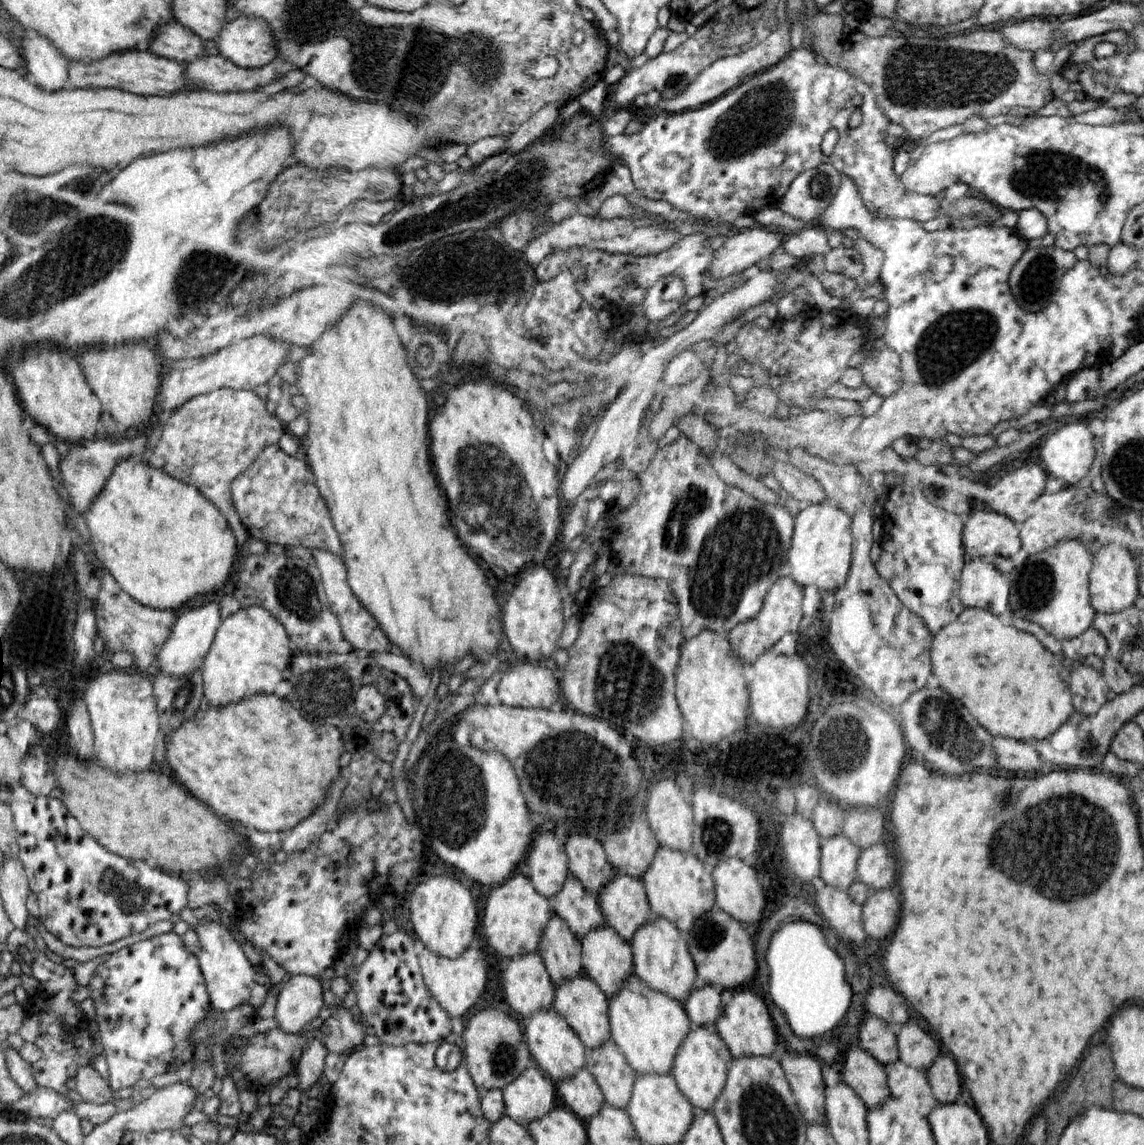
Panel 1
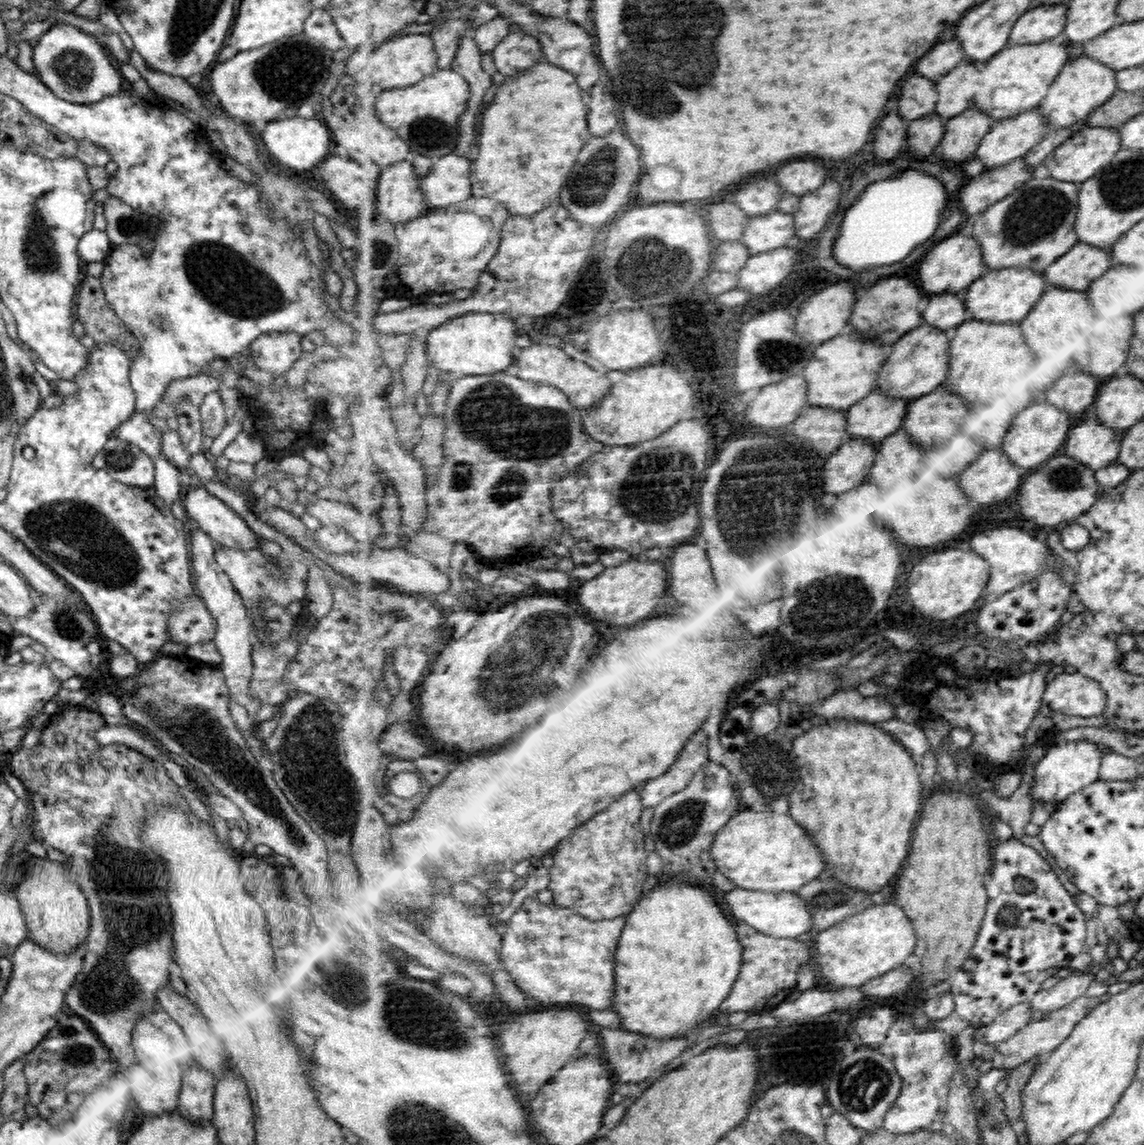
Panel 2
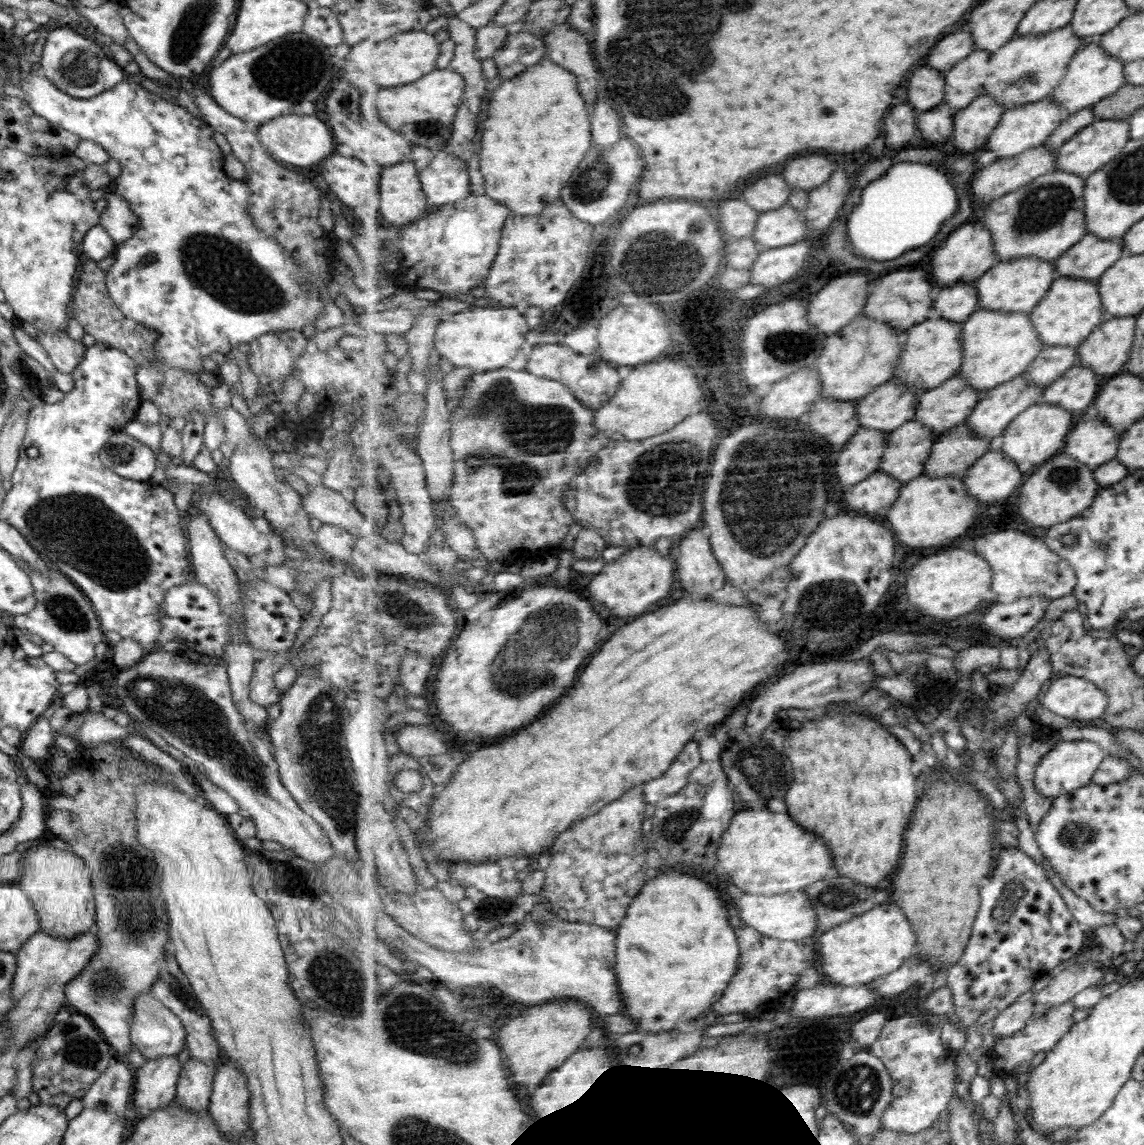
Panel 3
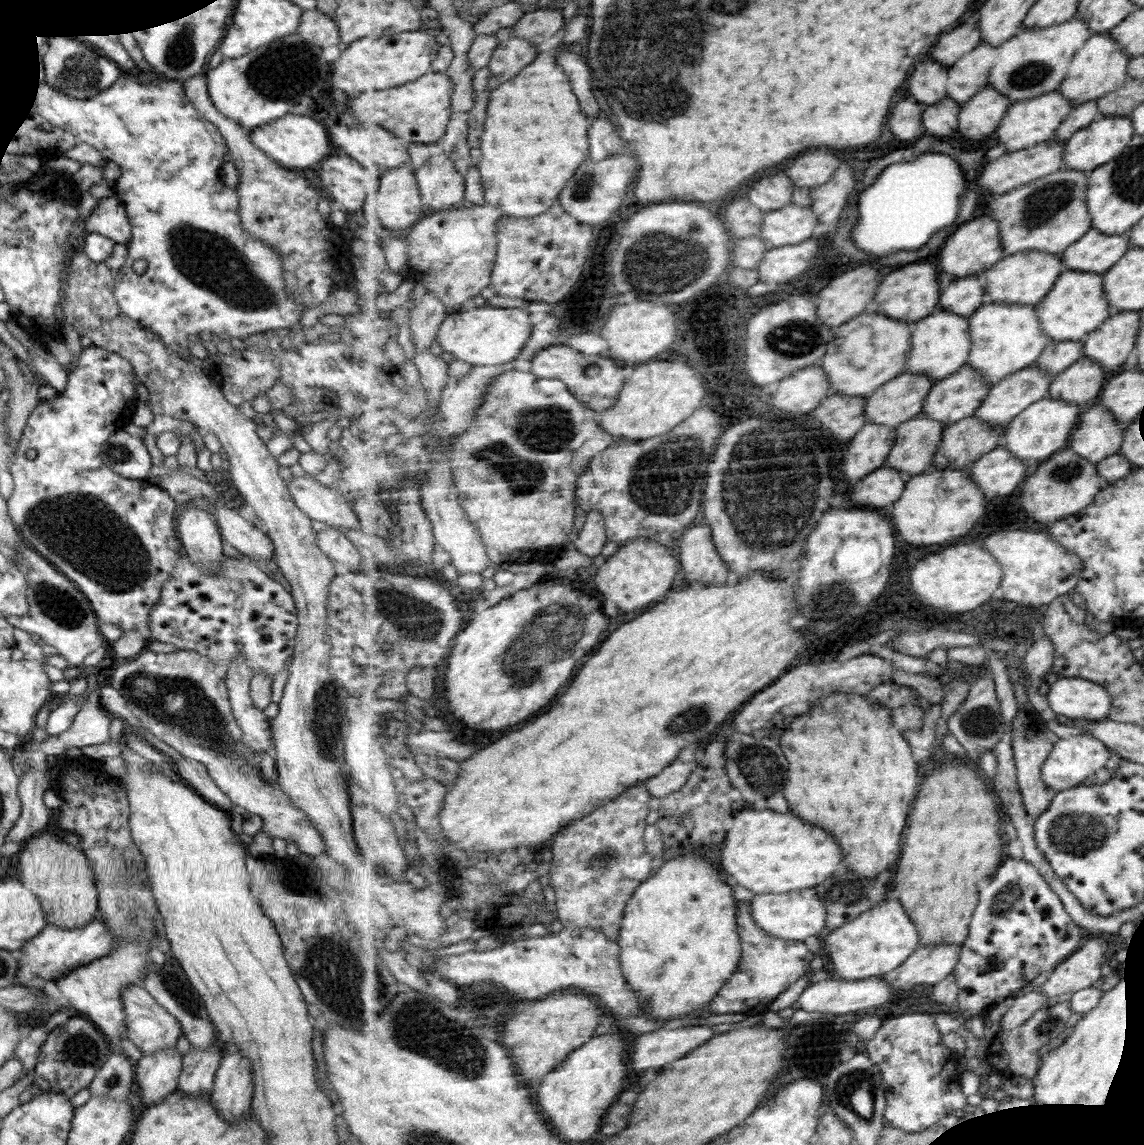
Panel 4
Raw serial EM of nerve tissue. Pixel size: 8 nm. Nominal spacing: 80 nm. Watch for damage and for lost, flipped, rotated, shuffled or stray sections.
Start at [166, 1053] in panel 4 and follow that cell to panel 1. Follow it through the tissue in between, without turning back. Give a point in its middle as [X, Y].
[198, 9]

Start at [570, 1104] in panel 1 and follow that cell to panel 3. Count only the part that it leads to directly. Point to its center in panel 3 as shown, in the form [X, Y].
[1079, 390]

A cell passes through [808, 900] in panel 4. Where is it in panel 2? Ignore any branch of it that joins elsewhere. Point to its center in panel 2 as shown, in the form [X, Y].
[787, 916]

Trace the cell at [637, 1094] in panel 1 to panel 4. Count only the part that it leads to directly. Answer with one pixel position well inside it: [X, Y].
[1079, 306]

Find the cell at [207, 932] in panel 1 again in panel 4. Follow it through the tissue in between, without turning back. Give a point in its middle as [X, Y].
[1075, 759]

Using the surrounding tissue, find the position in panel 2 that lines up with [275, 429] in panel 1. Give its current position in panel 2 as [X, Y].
[531, 896]

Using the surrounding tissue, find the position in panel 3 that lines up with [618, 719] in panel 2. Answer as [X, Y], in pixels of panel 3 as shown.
[614, 723]

